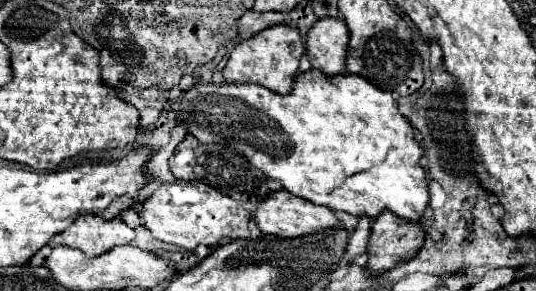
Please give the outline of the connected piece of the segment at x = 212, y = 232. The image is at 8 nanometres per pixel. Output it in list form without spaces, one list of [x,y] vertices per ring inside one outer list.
[[[201,181],[161,183],[139,205],[137,213],[145,221],[145,227],[153,233],[155,239],[173,243],[187,251],[193,251],[197,245],[215,247],[223,237],[229,237],[229,239],[249,237],[247,223],[251,215],[243,213],[243,207],[235,199],[215,191],[211,185]]]

